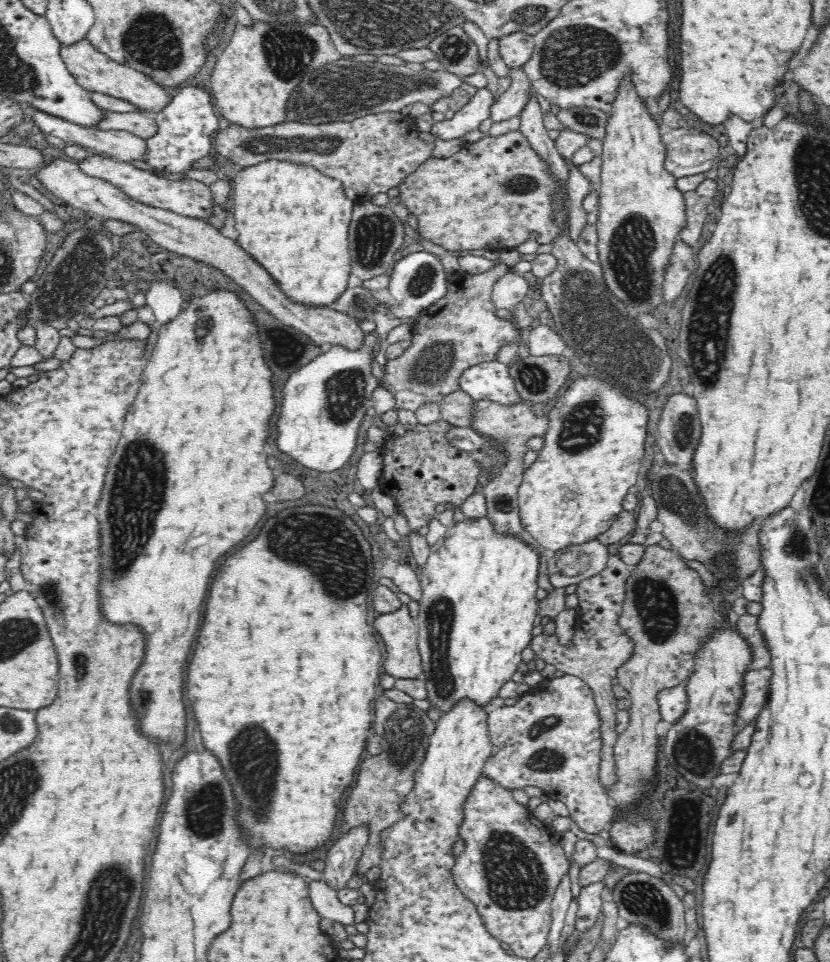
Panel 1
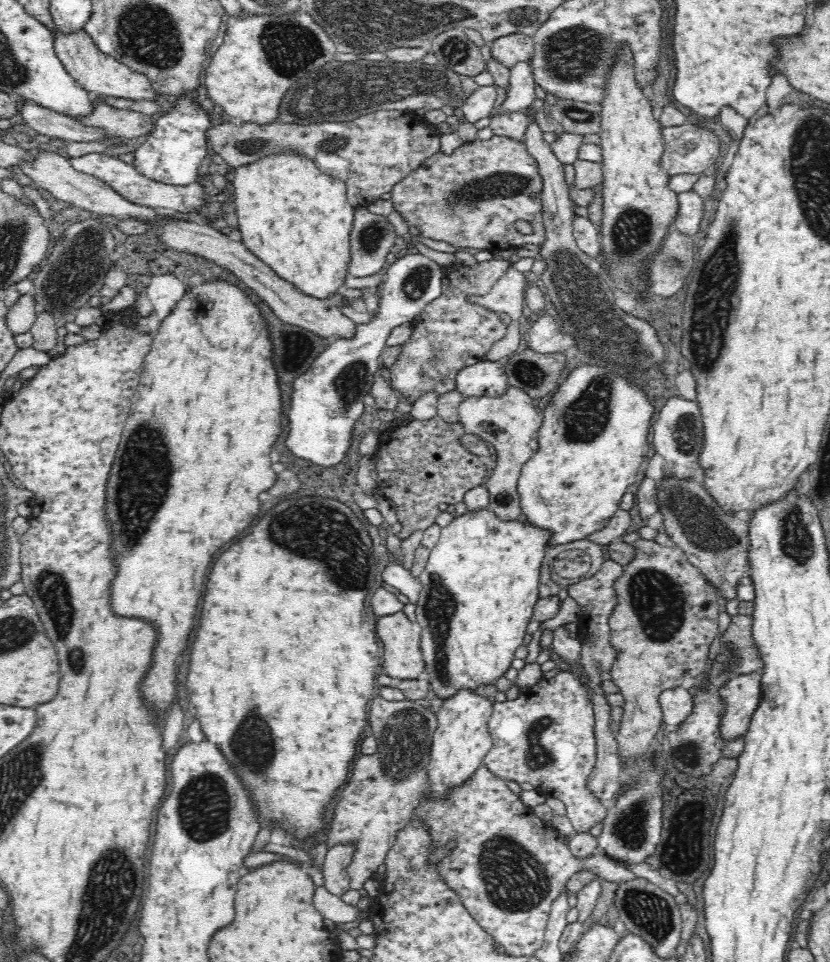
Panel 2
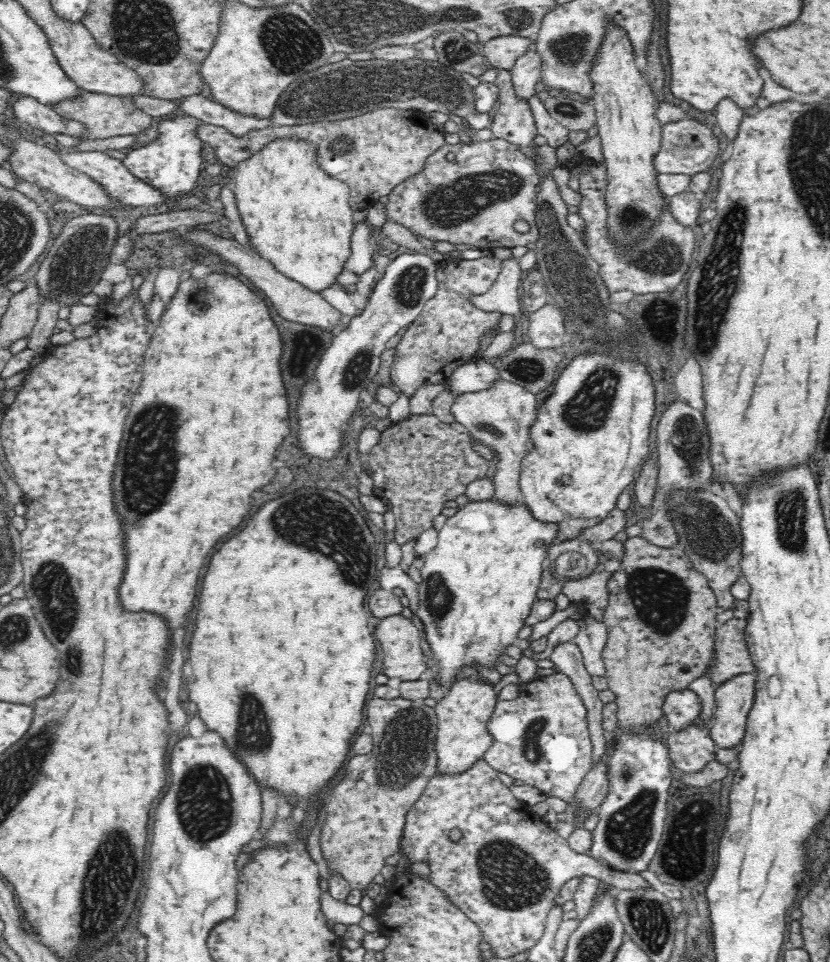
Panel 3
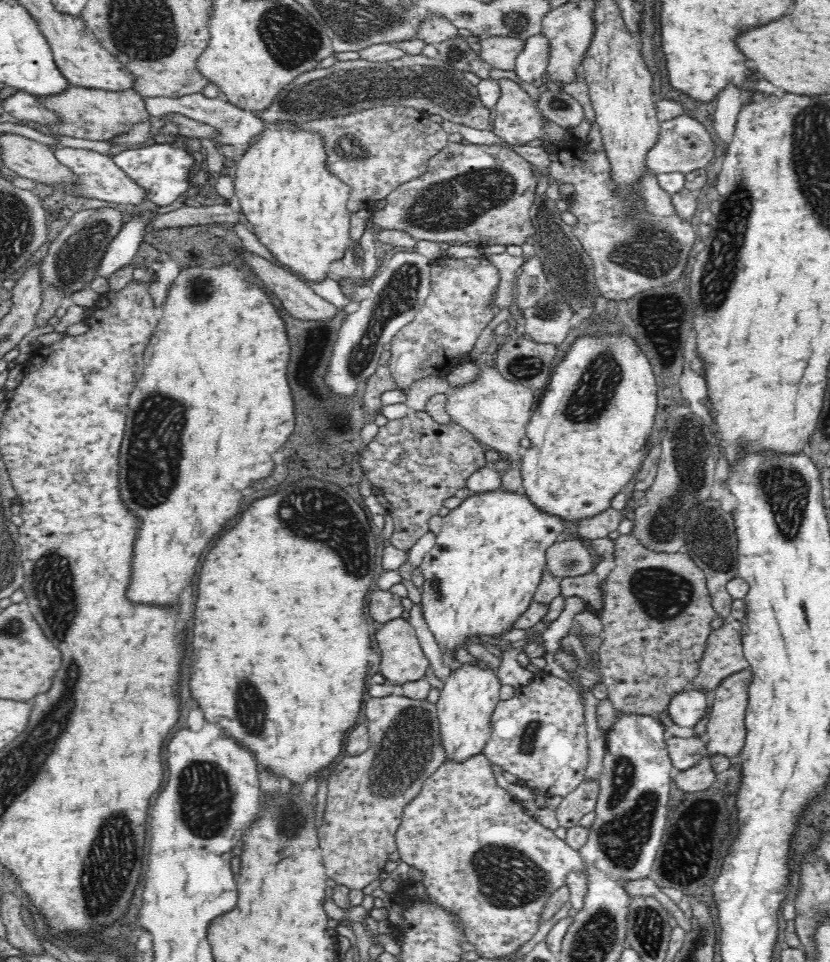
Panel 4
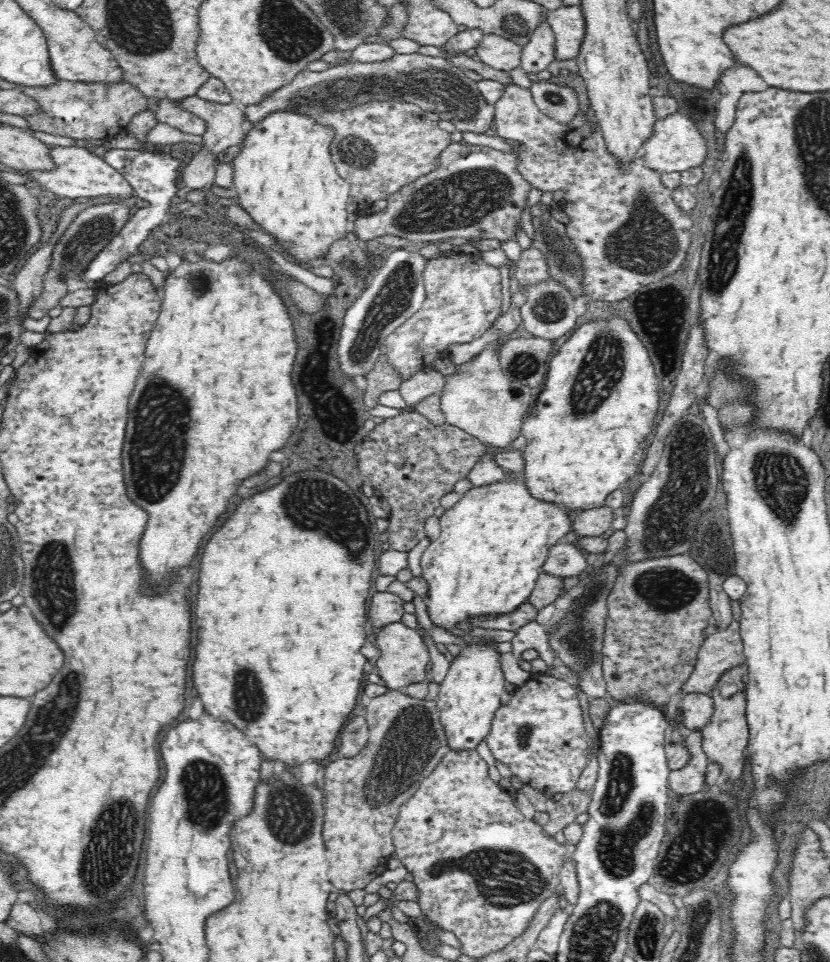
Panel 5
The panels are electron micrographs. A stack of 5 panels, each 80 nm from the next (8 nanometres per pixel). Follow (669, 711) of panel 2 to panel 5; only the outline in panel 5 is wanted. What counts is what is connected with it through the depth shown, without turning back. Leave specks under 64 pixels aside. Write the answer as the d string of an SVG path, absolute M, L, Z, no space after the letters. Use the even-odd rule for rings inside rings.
M692 693L684 695L681 708L686 729L701 732L710 724L714 712L713 698L709 694Z

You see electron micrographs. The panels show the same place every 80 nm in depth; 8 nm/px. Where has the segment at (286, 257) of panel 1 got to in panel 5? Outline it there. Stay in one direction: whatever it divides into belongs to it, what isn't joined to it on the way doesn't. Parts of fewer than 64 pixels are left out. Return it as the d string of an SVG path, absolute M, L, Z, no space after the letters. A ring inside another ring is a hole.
M272 110L262 120L254 123L242 140L241 148L233 158L233 186L238 194L238 204L250 214L268 234L280 241L288 241L288 253L298 260L324 263L329 259L329 247L350 231L348 204L351 185L337 171L330 147L334 129L318 121L318 118L297 110Z

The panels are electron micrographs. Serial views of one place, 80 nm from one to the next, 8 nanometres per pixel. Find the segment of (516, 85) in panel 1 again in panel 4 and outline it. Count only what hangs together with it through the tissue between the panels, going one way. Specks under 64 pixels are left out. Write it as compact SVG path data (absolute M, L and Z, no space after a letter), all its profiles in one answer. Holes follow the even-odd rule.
M543 32L525 40L524 49L516 57L516 74L522 82L534 82L547 72L550 58L550 42Z

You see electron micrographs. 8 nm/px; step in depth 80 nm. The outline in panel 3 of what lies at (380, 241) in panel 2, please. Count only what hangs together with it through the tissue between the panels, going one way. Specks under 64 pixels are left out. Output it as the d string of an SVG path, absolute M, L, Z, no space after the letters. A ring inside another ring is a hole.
M366 221L357 225L351 234L351 256L345 263L344 269L356 273L356 276L366 272L377 256L376 252L380 248L381 238L380 230L370 234Z

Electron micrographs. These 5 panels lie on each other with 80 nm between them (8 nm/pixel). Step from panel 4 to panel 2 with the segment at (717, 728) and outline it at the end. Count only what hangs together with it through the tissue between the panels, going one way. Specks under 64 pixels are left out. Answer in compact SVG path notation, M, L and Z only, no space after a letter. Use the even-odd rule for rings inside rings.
M762 670L736 675L718 688L718 695L724 703L719 734L725 742L743 738L747 734L750 718L760 702L762 675Z

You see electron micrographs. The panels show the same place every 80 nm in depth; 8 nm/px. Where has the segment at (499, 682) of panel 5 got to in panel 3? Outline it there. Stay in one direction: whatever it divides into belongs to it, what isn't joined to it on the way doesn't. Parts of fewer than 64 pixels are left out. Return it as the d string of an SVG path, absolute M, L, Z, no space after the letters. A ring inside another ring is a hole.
M462 675L454 678L448 694L435 705L438 730L436 734L437 773L456 774L468 770L474 762L481 760L493 739L488 731L488 722L498 702L494 683L487 678L470 678Z

